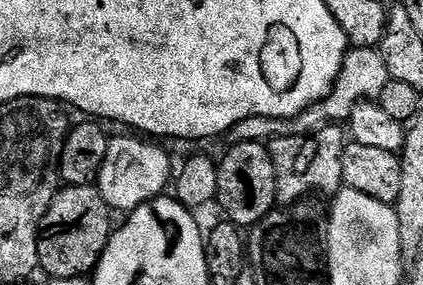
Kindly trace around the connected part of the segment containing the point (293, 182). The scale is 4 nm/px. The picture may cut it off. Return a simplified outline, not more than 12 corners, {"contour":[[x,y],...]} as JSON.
{"contour":[[337,126],[267,147],[278,205],[341,191]]}

